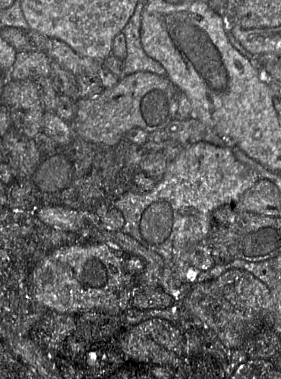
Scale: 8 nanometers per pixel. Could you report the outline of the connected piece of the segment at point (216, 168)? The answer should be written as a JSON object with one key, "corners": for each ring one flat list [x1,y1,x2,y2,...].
{"corners":[[200,141,183,147,177,158,168,163,162,180,158,181,151,191,138,194,129,190,112,205,123,214,125,223,121,231,163,259,159,288,170,295,170,289,177,290,183,283,190,285,192,268,187,263,187,250,208,238,212,212,220,206,237,203,259,180,255,170,235,158,232,148]]}

